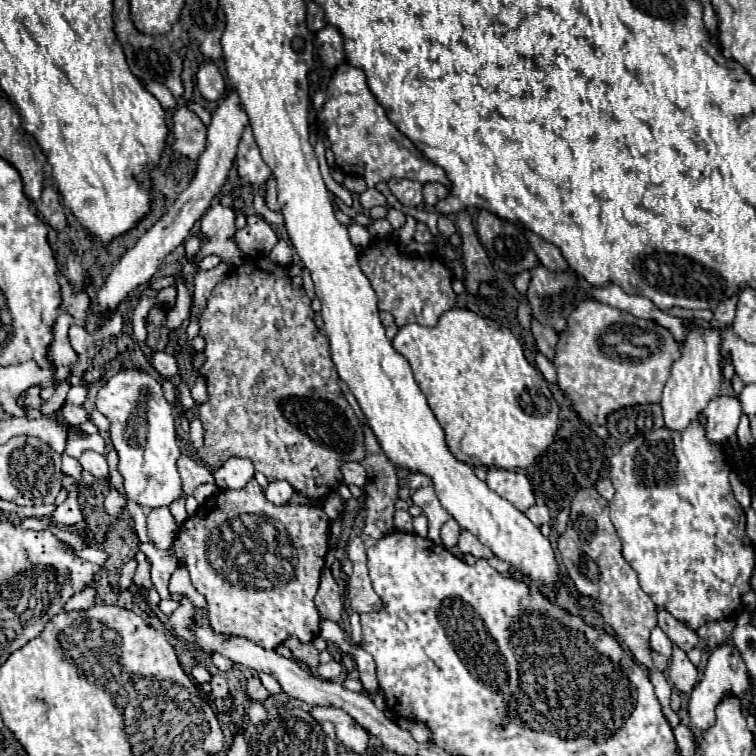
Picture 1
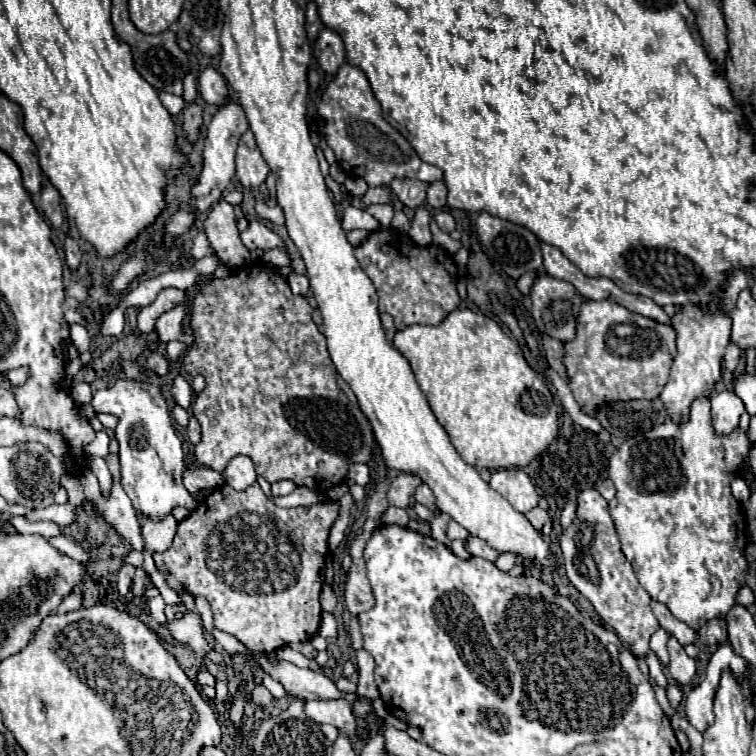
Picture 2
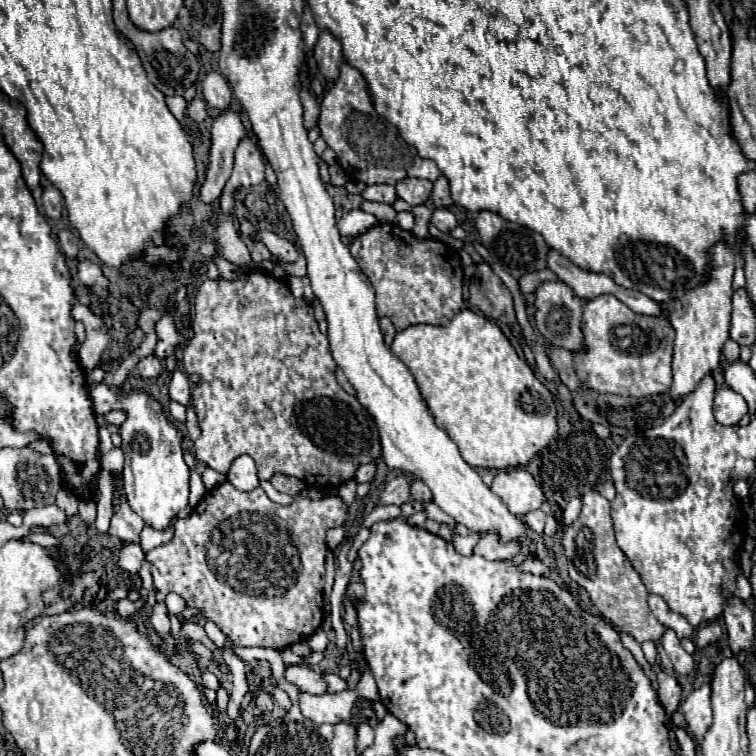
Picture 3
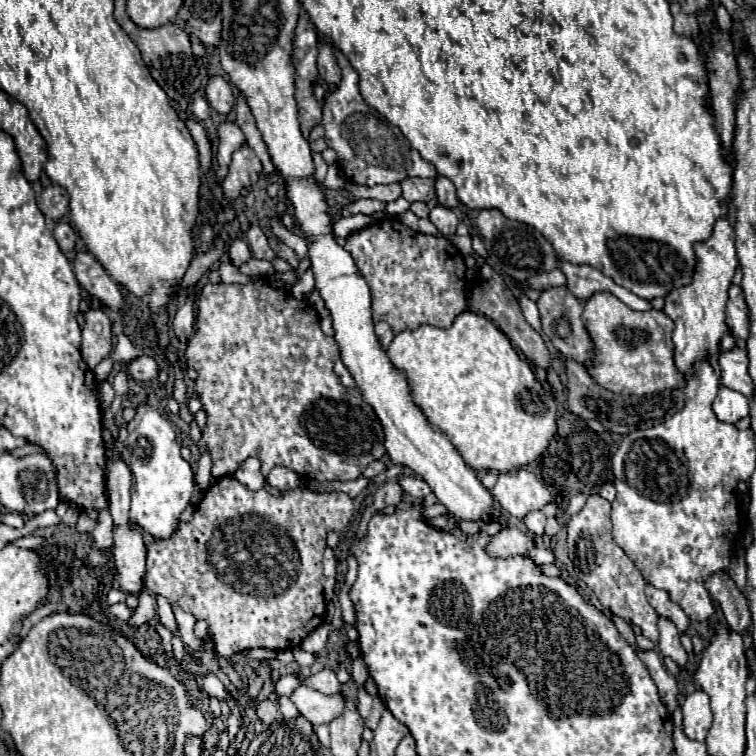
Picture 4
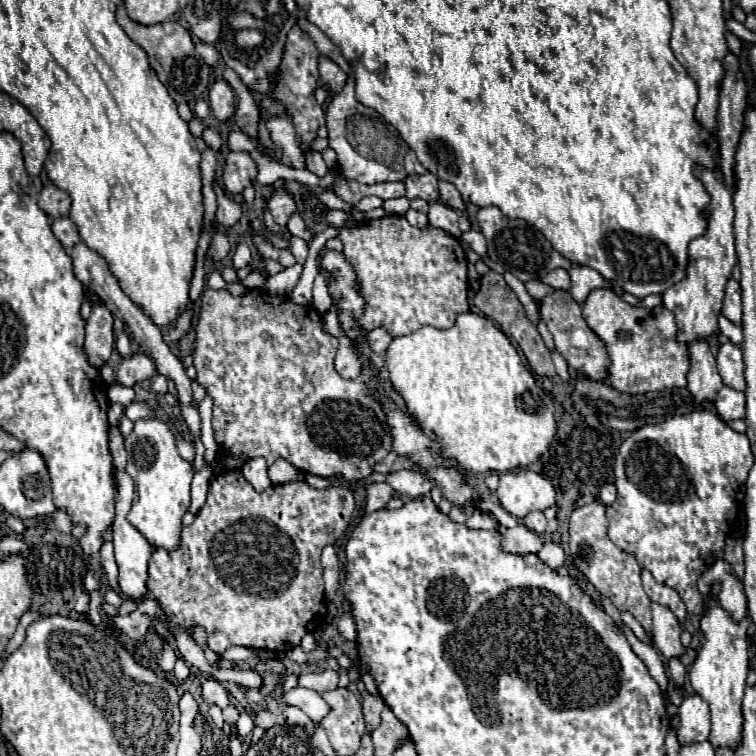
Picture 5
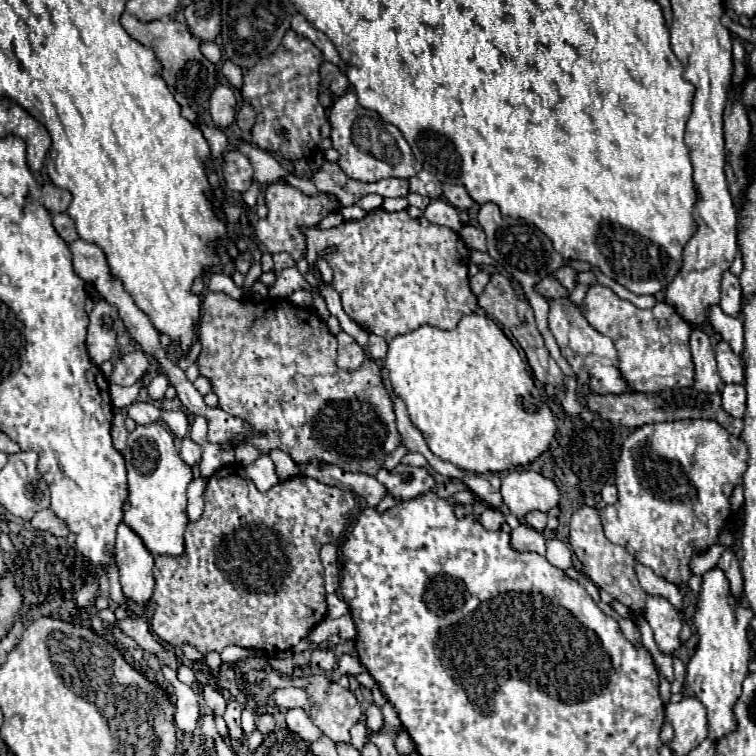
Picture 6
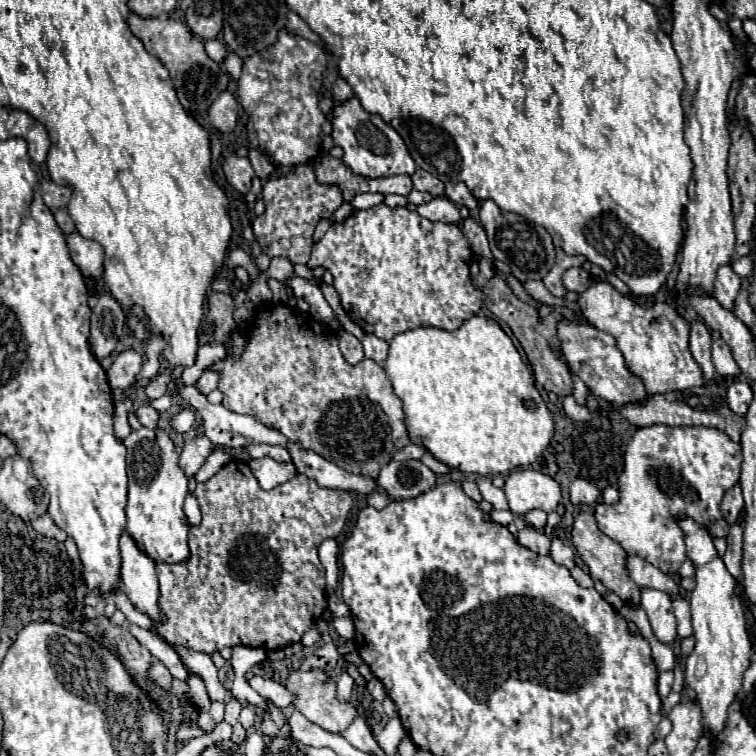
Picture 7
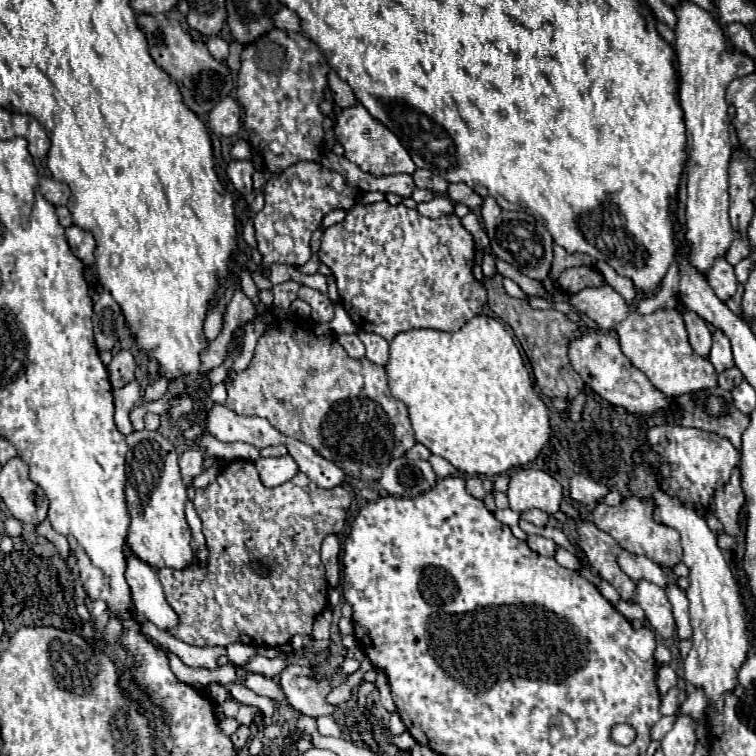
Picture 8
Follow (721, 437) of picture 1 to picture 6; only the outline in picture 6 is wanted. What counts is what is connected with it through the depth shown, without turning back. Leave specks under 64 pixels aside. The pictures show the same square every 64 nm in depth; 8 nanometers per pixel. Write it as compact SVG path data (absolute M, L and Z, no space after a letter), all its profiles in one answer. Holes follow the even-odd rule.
M726 384L722 390L722 406L730 416L742 418L744 410L746 410L746 388L744 388L744 384Z

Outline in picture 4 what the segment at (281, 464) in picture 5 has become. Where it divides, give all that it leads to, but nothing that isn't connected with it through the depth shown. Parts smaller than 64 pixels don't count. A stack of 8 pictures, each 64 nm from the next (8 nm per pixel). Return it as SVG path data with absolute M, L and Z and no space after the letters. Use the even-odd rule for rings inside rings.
M274 466L272 470L270 470L270 474L268 474L268 484L272 486L272 488L278 488L278 490L290 490L290 488L296 488L298 484L302 484L302 480L300 480L300 476L296 474L296 472L292 472L290 468L286 468L286 466Z

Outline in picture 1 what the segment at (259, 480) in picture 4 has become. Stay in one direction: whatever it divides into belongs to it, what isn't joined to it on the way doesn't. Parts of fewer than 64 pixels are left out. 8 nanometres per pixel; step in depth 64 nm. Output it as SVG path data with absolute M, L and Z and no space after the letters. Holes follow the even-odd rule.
M230 458L214 470L216 486L222 490L242 490L254 478L254 466L248 458Z

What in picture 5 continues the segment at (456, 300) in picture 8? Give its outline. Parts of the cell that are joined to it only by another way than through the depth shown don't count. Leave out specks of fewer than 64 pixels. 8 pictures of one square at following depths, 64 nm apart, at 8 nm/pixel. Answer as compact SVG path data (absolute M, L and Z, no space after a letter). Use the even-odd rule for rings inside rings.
M300 214L290 218L290 222L288 222L288 230L290 230L294 236L298 236L298 238L306 240L306 244L310 244L310 242L312 242L312 238L314 238L312 228L308 228L308 226L304 224L304 218L302 218ZM392 214L392 216L382 216L382 218L376 218L376 220L366 220L366 222L362 222L362 224L354 224L354 226L348 226L348 228L338 228L338 236L336 236L336 238L344 244L342 254L346 256L348 264L354 268L354 272L356 272L356 276L358 276L358 290L360 290L364 302L366 302L362 314L358 316L358 324L360 324L366 332L370 332L370 330L382 326L382 328L386 328L386 332L388 332L392 338L396 338L396 336L404 336L404 334L416 332L420 326L426 326L426 324L428 324L428 326L434 326L434 328L452 328L454 322L456 322L456 318L458 318L460 314L464 314L464 312L470 310L470 302L468 302L468 278L466 278L466 252L464 252L462 244L458 242L458 238L450 236L446 230L434 228L434 226L430 226L430 224L428 224L426 228L416 228L416 226L408 224L408 220L406 220L404 216Z

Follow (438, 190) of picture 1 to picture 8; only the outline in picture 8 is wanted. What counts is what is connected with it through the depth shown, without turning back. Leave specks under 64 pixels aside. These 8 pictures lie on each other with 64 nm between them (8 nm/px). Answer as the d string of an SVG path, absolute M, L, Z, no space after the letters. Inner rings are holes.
M450 184L450 188L448 188L448 196L454 200L454 202L460 202L460 204L466 204L470 210L474 210L474 208L478 208L484 200L470 188L470 186L466 186L466 184Z

